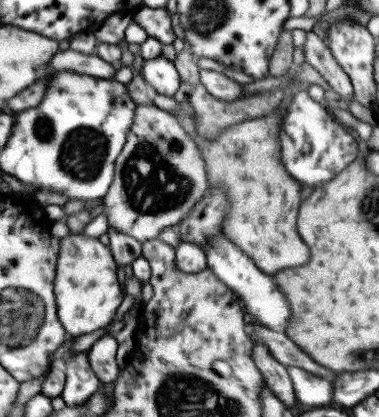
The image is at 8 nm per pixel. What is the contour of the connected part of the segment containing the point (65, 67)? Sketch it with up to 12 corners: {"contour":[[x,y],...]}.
{"contour":[[71,47],[54,57],[51,74],[62,71],[114,79],[119,63]]}

